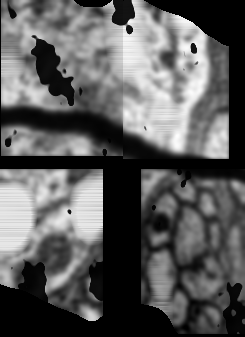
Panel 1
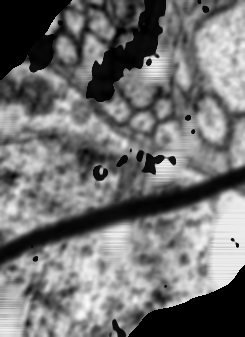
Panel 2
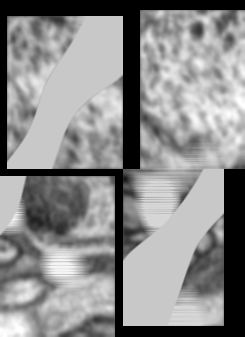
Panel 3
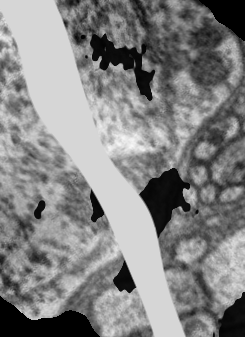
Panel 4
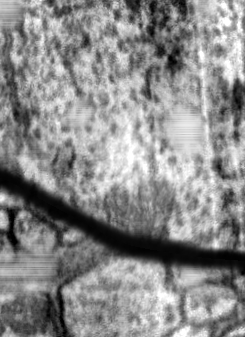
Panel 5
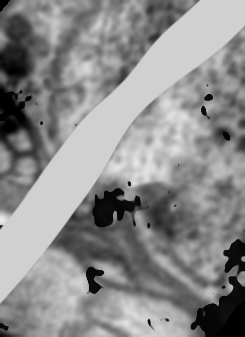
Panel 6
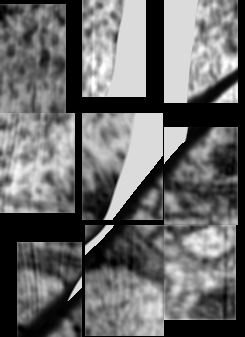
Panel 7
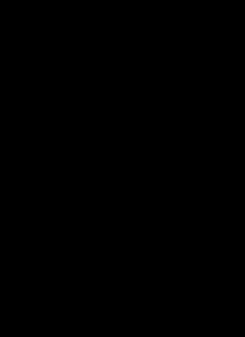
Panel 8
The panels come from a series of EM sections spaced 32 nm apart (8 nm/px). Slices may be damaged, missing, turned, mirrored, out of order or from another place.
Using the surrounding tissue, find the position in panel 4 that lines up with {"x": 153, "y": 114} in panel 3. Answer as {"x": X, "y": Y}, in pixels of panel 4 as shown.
{"x": 158, "y": 78}

